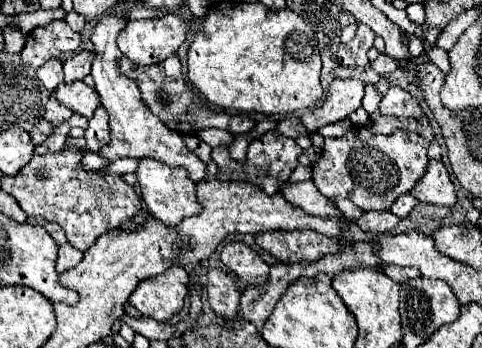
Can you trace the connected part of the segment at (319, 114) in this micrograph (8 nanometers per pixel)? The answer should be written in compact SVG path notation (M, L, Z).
M335 79L327 89L327 95L325 95L321 107L313 109L311 113L305 113L301 117L301 125L305 127L305 131L309 135L329 123L343 121L361 105L361 99L363 99L363 83L361 81Z

